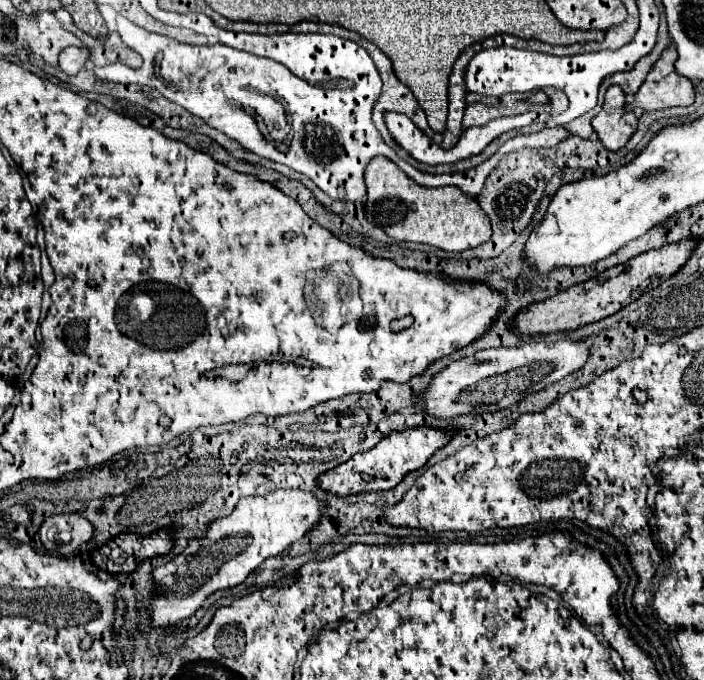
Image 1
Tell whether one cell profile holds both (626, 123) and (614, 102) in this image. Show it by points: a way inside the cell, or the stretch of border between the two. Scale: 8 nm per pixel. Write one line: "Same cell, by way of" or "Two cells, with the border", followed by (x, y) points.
Same cell, by way of (618, 126)

